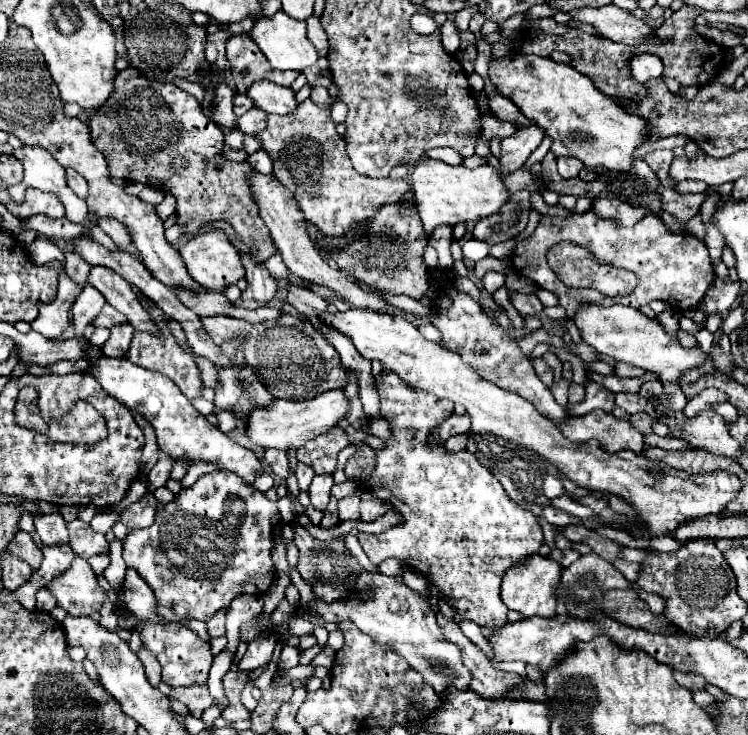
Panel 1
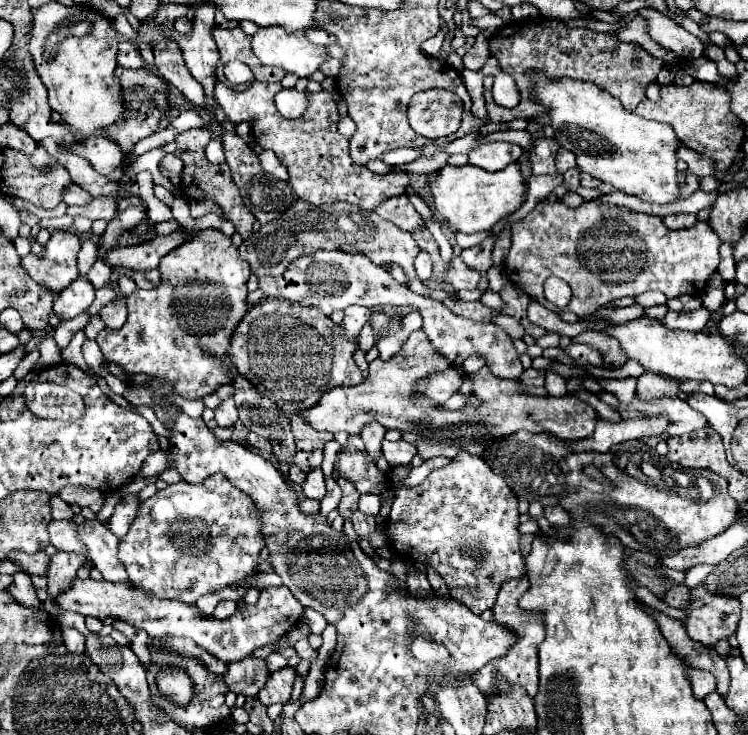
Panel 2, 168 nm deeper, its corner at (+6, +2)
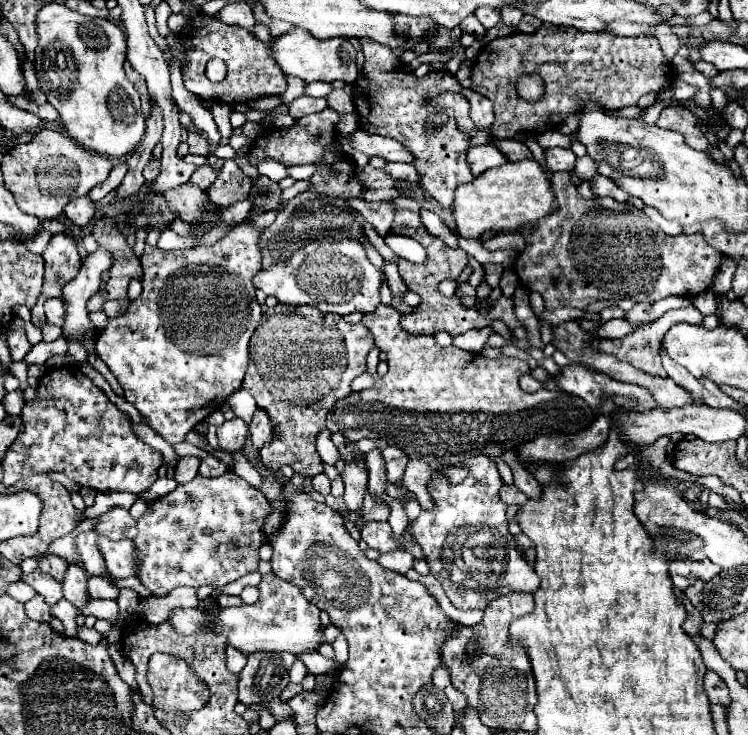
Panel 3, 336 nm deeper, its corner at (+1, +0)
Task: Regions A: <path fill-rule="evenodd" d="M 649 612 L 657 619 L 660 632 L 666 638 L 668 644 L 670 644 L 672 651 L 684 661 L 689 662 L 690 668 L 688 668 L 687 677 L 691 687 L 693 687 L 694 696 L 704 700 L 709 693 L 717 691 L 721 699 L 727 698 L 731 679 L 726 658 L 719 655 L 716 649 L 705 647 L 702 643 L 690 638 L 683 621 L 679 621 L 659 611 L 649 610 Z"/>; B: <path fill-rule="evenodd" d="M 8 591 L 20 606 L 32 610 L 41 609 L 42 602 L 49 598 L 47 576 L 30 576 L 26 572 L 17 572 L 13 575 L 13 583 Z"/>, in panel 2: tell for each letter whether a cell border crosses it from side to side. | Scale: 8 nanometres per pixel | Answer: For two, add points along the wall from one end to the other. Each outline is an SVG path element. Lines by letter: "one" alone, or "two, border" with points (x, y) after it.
A: two, border (690, 668), (708, 670), (716, 680), (717, 690)
B: two, border (31, 576), (31, 583), (37, 598), (41, 602)

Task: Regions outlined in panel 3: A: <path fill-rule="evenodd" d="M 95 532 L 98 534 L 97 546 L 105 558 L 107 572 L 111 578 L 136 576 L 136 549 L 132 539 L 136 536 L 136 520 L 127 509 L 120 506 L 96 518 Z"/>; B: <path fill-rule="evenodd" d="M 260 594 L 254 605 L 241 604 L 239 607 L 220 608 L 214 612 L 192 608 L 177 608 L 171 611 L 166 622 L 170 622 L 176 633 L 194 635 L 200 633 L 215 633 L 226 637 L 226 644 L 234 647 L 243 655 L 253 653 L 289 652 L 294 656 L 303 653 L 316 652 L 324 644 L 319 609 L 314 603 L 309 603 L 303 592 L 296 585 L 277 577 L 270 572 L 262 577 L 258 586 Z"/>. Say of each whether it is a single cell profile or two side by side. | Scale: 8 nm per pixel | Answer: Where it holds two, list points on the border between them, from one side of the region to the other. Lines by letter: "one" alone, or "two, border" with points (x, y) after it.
A: two, border (98, 534), (103, 534), (115, 540), (121, 538), (131, 539)
B: one

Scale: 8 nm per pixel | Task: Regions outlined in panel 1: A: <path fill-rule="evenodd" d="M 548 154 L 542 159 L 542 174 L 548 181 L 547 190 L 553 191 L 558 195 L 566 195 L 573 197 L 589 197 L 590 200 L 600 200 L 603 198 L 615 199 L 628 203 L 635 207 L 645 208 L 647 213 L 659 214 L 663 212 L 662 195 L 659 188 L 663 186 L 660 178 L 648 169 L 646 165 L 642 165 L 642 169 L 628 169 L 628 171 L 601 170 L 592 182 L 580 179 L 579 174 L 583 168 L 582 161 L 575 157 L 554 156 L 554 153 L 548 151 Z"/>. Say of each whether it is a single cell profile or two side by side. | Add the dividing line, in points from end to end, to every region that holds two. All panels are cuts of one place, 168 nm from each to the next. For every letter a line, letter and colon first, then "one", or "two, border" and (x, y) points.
A: two, border (557, 158), (556, 170), (559, 174), (565, 178), (578, 177)

